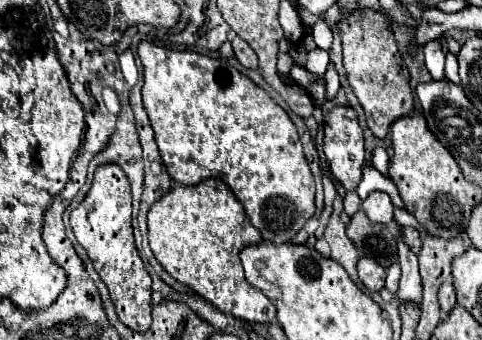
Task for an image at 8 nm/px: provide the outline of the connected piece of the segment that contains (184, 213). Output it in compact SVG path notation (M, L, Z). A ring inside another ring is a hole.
M206 178L194 186L176 184L148 212L148 242L164 270L220 312L248 324L268 324L276 316L274 304L246 282L240 262L240 250L260 240L260 232L250 224L242 204L218 178Z

